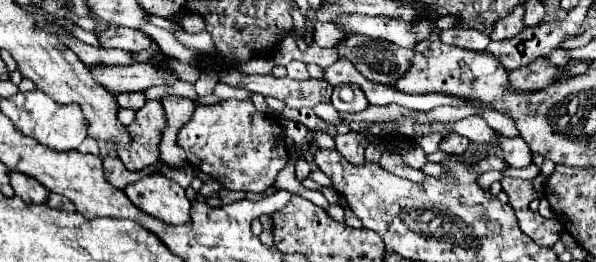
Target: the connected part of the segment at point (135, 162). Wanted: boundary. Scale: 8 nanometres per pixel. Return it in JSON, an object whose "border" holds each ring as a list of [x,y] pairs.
{"border":[[[160,99],[148,101],[138,113],[128,131],[132,133],[134,141],[128,151],[118,149],[118,157],[122,159],[128,171],[140,171],[160,159],[160,139],[166,129],[166,113]]]}

